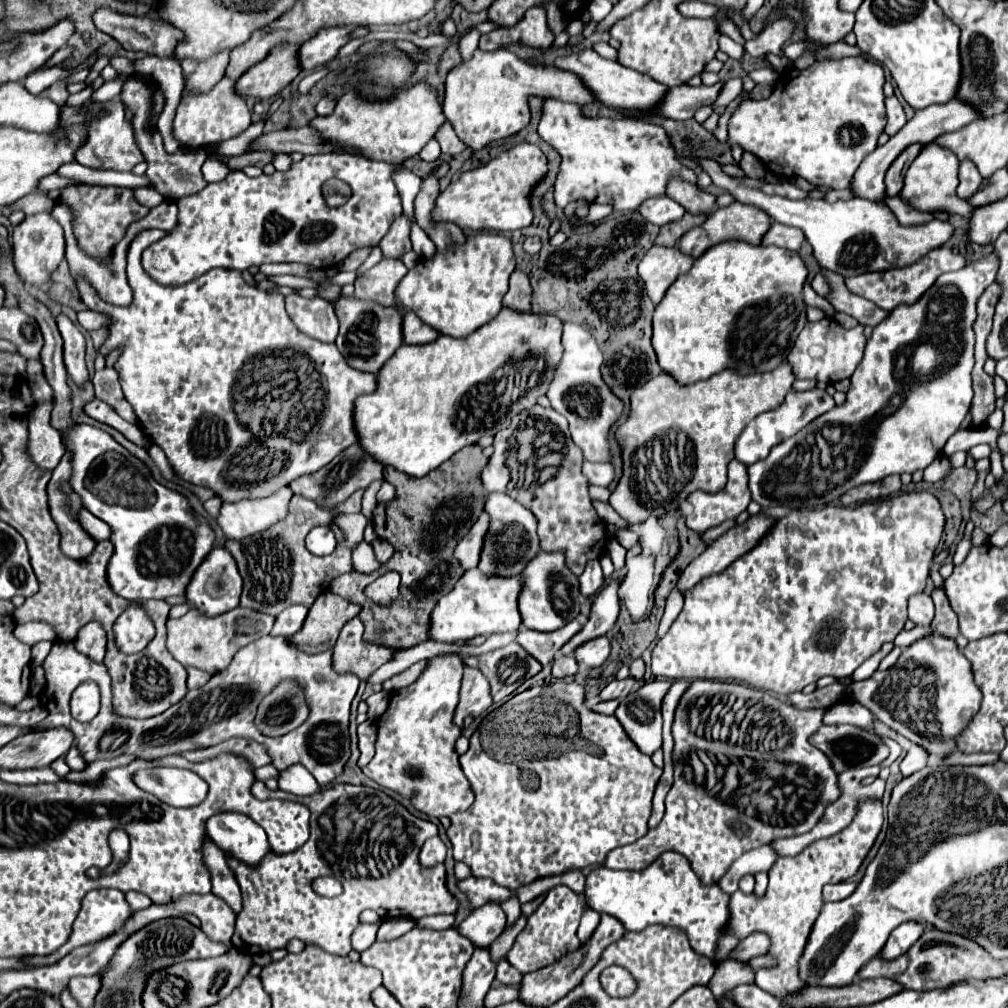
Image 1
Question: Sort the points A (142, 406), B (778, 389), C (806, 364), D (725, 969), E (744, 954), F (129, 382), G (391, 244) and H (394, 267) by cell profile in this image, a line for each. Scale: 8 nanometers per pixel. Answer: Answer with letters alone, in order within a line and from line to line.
A F
B
C
D
E
G
H

